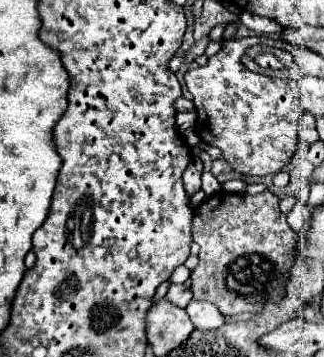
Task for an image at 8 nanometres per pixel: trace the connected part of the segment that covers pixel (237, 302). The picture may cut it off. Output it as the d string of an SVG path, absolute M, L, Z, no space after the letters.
M217 191L209 195L197 209L193 217L193 241L199 249L199 265L191 273L191 289L193 299L203 299L221 311L221 315L231 317L239 313L257 313L267 301L277 301L285 293L285 285L289 283L289 273L295 263L295 247L297 233L287 221L287 215L279 211L279 199L271 191L263 191L259 195L247 193L227 193Z

